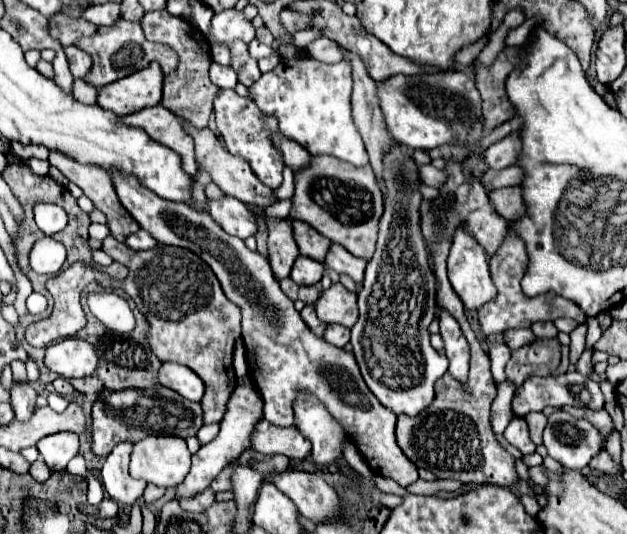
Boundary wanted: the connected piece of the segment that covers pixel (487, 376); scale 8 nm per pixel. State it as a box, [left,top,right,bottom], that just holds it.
[397,200,519,488]

